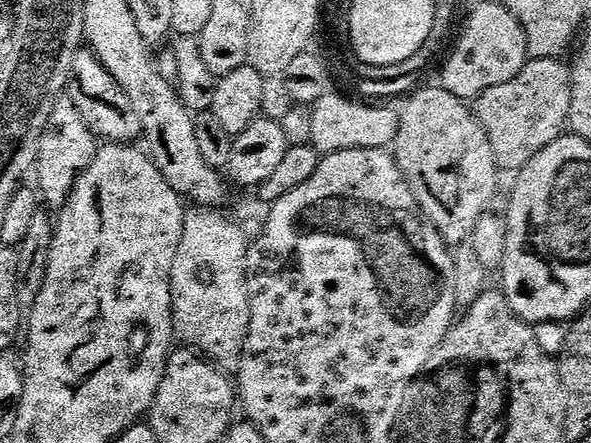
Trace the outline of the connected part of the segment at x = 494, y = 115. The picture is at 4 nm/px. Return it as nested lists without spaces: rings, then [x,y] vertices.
[[[560,57],[529,58],[528,64],[522,73],[518,73],[518,77],[514,77],[514,81],[506,81],[506,85],[494,85],[494,89],[486,89],[486,93],[474,100],[474,114],[484,126],[488,140],[492,142],[497,160],[504,162],[505,159],[513,169],[523,167],[542,149],[546,149],[546,145],[561,138],[569,126],[572,113],[572,72],[569,64],[564,64],[562,60]]]

